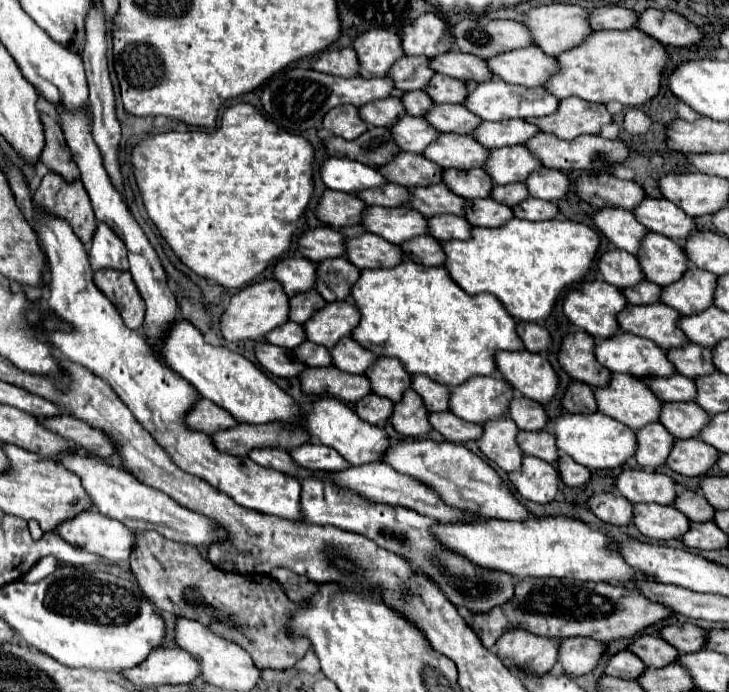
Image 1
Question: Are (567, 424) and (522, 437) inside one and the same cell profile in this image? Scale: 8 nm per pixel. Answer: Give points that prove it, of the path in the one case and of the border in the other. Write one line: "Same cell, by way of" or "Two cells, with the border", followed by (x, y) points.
Two cells, with the border (547, 428), (549, 428), (549, 430), (551, 430), (552, 433), (554, 433), (554, 439), (556, 439), (557, 441), (557, 448), (561, 454)

